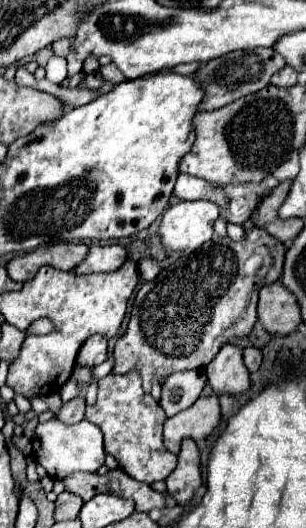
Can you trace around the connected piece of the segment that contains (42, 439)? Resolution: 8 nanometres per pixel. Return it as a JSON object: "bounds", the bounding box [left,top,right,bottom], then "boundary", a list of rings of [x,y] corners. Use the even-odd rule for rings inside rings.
{"bounds":[32,418,104,480],"boundary":[[[52,418],[48,422],[42,422],[36,426],[32,436],[32,452],[38,464],[42,464],[54,480],[62,480],[64,476],[70,476],[72,472],[96,472],[100,466],[104,466],[104,444],[102,444],[102,432],[92,422],[82,420],[78,424],[66,426],[60,424],[60,420]]]}

